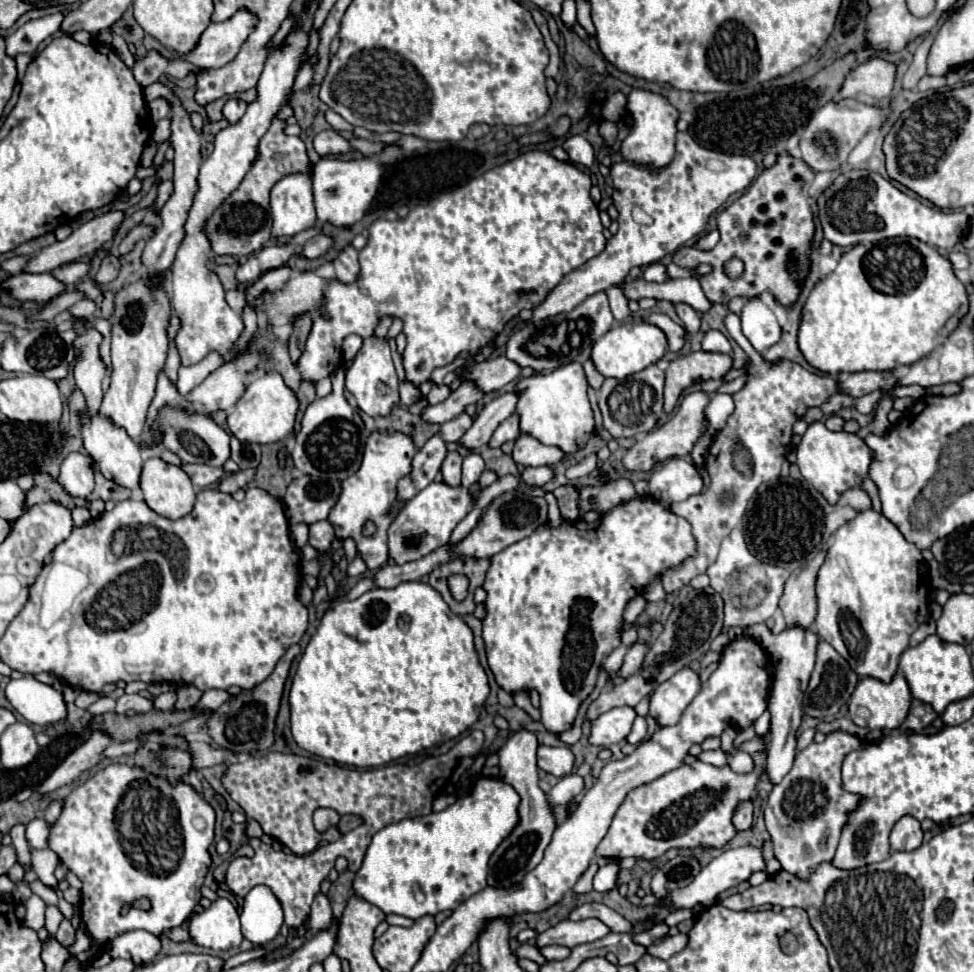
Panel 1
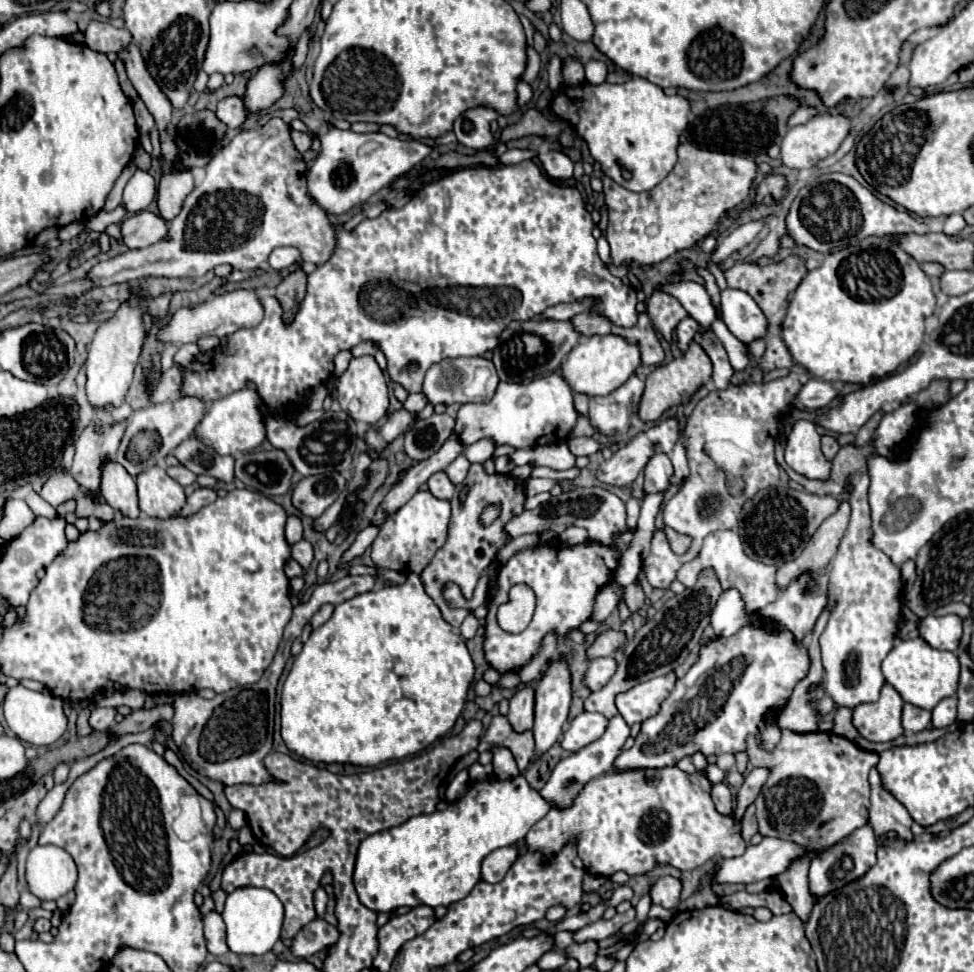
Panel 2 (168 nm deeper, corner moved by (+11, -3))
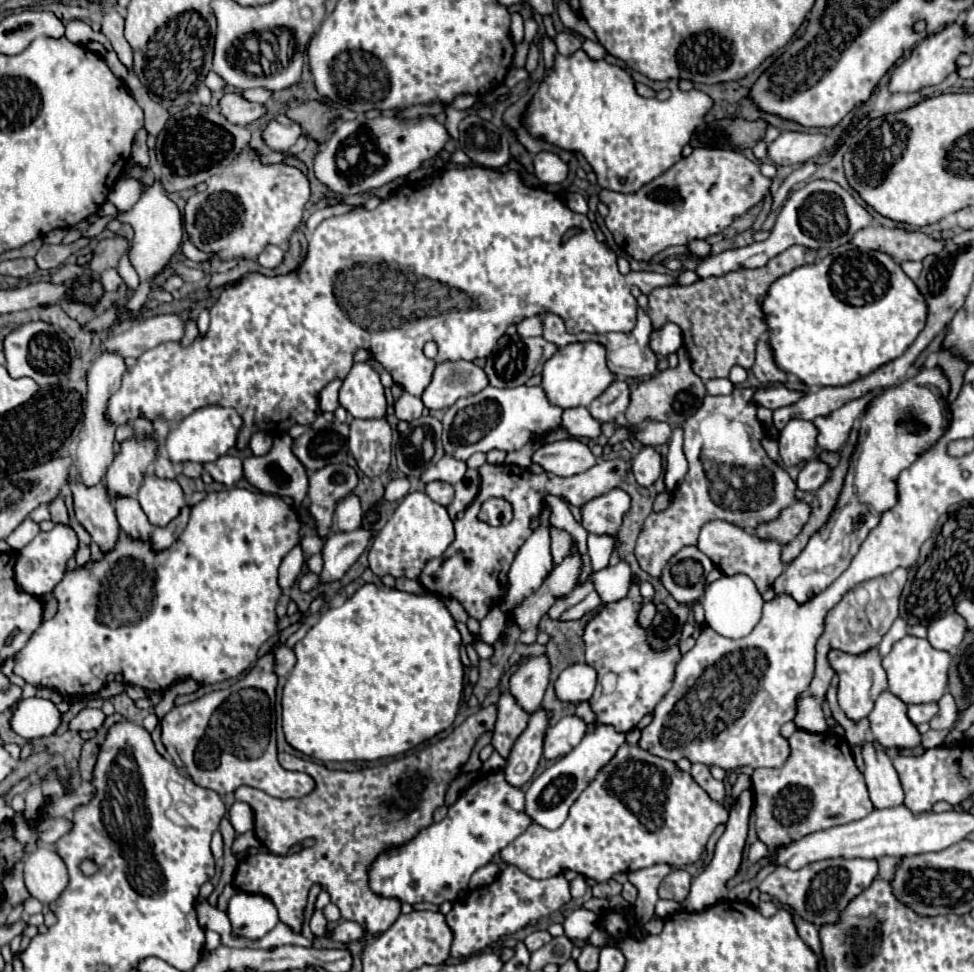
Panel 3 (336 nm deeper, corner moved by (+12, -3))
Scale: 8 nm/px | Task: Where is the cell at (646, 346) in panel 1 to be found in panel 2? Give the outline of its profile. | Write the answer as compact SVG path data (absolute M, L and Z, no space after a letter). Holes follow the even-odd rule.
M607 334L607 336L589 336L581 338L577 346L569 352L567 360L561 362L559 374L571 386L573 392L581 392L587 396L607 396L615 388L619 388L641 364L639 346L629 344L621 336Z

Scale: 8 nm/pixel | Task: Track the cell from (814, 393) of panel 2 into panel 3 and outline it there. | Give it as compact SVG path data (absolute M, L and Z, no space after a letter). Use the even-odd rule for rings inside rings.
M778 386L778 388L760 388L758 394L754 394L754 402L760 404L760 406L764 406L764 408L776 410L776 408L782 408L782 406L796 404L802 396L804 396L804 392L790 390L790 388L786 388L786 386Z

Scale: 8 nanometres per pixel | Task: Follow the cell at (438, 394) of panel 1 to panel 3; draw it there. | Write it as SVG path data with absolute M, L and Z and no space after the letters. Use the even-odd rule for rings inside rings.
M404 392L398 402L396 402L396 416L398 420L406 420L406 422L412 422L414 418L420 418L422 416L422 410L424 410L424 404L420 398Z

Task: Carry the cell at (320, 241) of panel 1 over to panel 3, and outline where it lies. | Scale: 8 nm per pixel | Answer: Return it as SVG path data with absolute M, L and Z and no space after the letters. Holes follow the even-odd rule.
M266 246L266 250L256 258L264 268L276 268L284 260L284 248L280 246Z

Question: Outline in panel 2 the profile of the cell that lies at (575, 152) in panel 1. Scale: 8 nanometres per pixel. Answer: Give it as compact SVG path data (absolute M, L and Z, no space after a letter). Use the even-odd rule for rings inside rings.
M549 150L537 154L543 172L551 180L569 180L573 176L573 162L561 150Z

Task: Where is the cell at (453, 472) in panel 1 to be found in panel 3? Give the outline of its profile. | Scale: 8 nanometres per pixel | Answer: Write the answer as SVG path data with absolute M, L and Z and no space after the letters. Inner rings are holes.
M436 480L436 482L428 482L426 484L426 494L434 502L438 502L442 506L448 506L452 502L452 498L454 498L454 488L450 484L446 484L446 482L438 482Z

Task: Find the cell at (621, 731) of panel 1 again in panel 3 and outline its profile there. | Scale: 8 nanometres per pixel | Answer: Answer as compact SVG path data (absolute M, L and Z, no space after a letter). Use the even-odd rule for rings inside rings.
M564 716L560 722L548 726L544 740L544 758L556 760L566 756L584 738L588 726L578 716Z

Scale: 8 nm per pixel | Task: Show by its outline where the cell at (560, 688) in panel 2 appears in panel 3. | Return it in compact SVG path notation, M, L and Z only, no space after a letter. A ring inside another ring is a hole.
M538 708L530 716L528 728L522 732L522 736L512 746L510 758L506 760L506 768L504 768L506 780L512 786L520 788L534 776L538 762L542 758L542 752L544 752L544 738L546 738L550 716L552 714L546 708Z

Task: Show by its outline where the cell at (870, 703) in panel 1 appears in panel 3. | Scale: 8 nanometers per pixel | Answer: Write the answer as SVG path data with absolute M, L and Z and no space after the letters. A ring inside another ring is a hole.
M888 690L878 696L868 720L872 736L882 746L914 748L920 744L920 734L906 716L906 704Z

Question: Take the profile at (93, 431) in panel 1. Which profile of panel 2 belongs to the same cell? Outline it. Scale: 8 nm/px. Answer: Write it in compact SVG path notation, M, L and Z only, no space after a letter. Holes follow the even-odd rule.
M117 462L103 464L101 494L103 494L105 502L113 510L119 510L123 516L127 516L127 518L139 516L135 478L131 478L127 474L127 470L123 470L123 466L119 466Z

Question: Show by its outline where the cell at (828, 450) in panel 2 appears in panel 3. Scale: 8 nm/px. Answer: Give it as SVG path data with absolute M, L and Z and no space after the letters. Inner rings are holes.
M814 458L814 460L806 462L804 468L800 470L796 486L800 490L814 490L814 488L820 488L828 476L830 476L830 466L826 462L822 462L820 458Z

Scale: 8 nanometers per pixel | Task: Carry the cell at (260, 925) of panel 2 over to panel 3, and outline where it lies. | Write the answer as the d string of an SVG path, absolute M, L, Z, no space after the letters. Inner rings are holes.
M236 892L230 898L226 914L232 922L234 938L260 940L278 924L276 906L262 894Z

